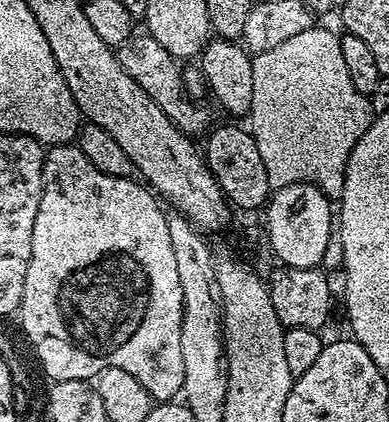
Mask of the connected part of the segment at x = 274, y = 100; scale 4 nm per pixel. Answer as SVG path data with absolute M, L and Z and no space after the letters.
M315 27L307 33L292 35L292 39L284 39L284 43L253 58L252 107L248 114L248 128L256 139L256 147L260 147L260 159L264 159L264 167L274 189L288 183L309 181L331 199L342 196L346 160L360 135L370 125L372 105L367 94L361 93L352 83L338 38L337 32Z

